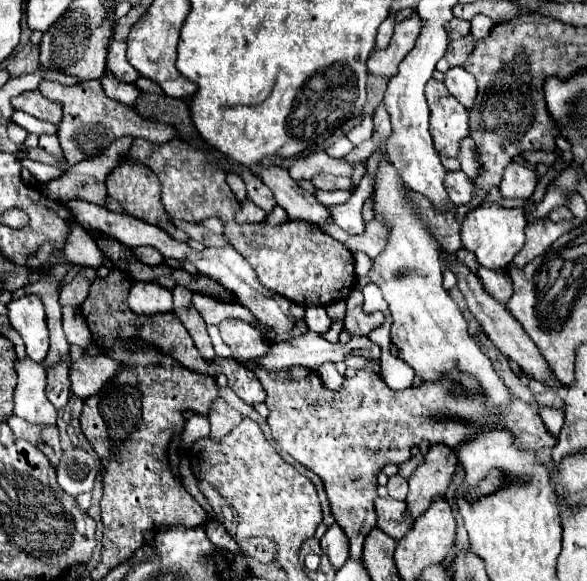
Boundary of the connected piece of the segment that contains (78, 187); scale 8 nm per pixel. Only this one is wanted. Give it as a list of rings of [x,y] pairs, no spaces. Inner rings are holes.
[[[123,136],[119,140],[115,140],[105,152],[101,152],[99,156],[95,158],[89,158],[89,160],[83,160],[75,166],[71,166],[63,176],[47,182],[43,186],[43,194],[51,200],[57,200],[57,202],[69,202],[69,200],[87,200],[87,202],[93,202],[93,204],[99,204],[103,206],[105,204],[105,198],[107,198],[107,190],[105,190],[105,178],[111,174],[113,168],[117,168],[121,164],[121,160],[129,154],[129,148],[133,144],[133,138],[131,136]]]

